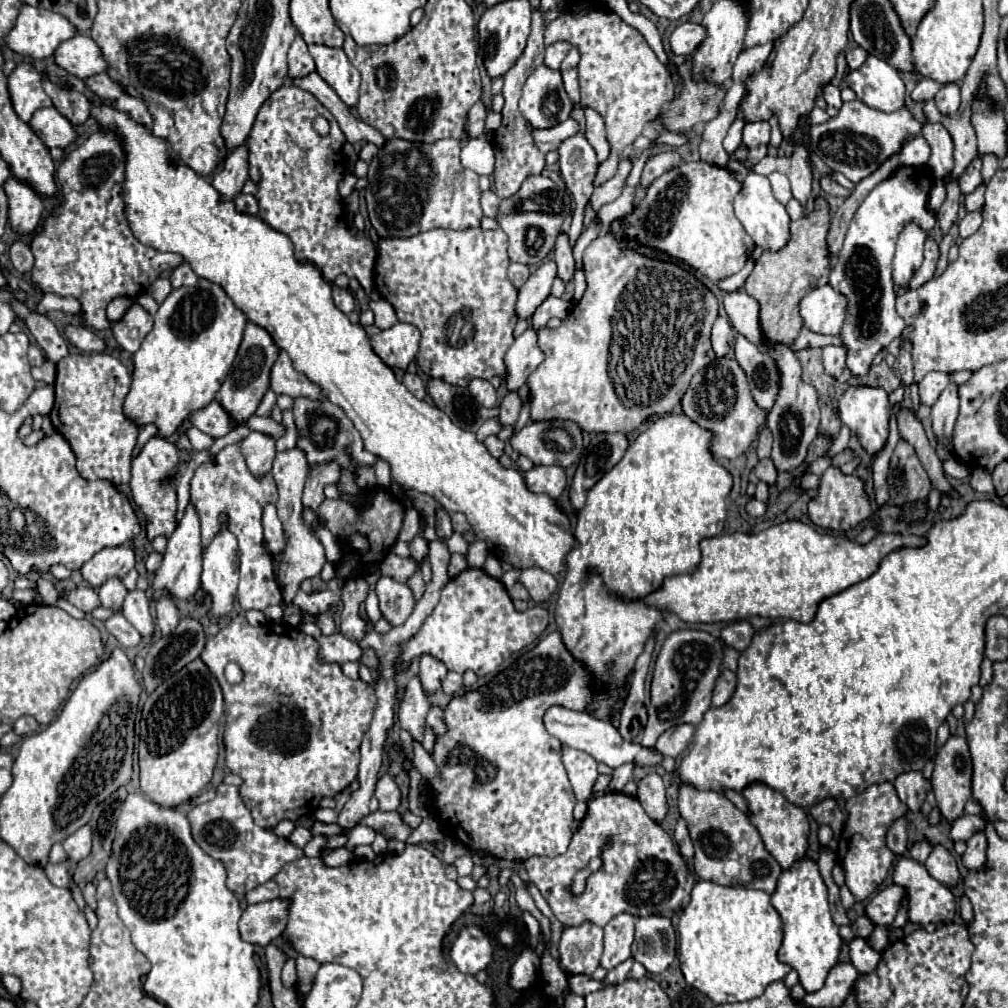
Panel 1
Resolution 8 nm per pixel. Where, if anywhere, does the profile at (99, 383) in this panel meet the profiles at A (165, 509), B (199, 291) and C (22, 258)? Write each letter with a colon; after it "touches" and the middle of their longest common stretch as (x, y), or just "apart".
A: touches (130, 471)
B: touches (123, 402)
C: apart

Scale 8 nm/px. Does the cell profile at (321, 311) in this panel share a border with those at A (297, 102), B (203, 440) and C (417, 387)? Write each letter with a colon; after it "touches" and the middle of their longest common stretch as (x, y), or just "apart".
A: touches (293, 249)
B: apart
C: touches (411, 392)

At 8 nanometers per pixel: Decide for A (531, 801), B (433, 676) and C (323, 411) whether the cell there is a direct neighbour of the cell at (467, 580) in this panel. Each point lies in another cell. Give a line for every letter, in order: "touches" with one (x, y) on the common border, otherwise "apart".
A: touches (531, 646)
B: touches (436, 660)
C: apart

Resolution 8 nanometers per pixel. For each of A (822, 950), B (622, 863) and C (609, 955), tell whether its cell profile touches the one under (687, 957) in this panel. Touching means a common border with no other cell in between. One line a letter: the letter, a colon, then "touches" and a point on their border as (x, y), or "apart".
A: touches (782, 933)
B: touches (688, 901)
C: apart

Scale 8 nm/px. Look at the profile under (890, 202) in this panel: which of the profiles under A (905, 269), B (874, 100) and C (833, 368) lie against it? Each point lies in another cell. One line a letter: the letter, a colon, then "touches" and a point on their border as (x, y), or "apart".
A: touches (895, 246)
B: apart
C: touches (845, 353)

